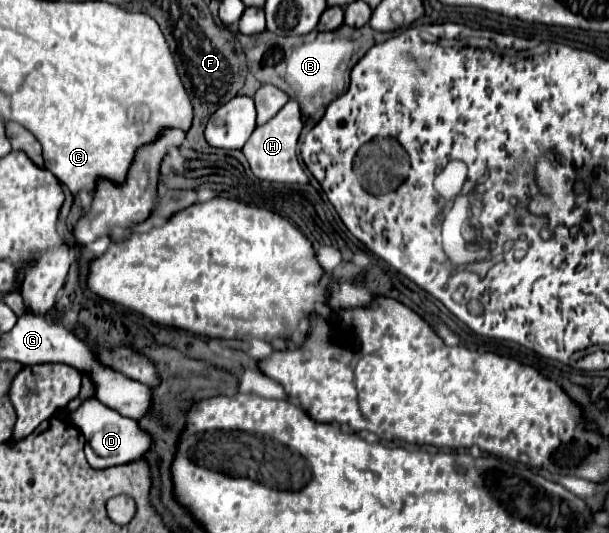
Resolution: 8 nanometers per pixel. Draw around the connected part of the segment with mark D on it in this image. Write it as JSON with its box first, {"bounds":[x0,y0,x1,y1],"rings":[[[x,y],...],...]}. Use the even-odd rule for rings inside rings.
{"bounds":[70,397,152,469],"rings":[[[96,397],[84,399],[80,403],[80,407],[70,413],[70,419],[84,433],[84,437],[86,437],[86,457],[88,457],[90,465],[96,467],[96,469],[136,461],[152,449],[152,435],[148,431],[144,431],[134,419],[122,417],[120,413],[102,405]]]}

